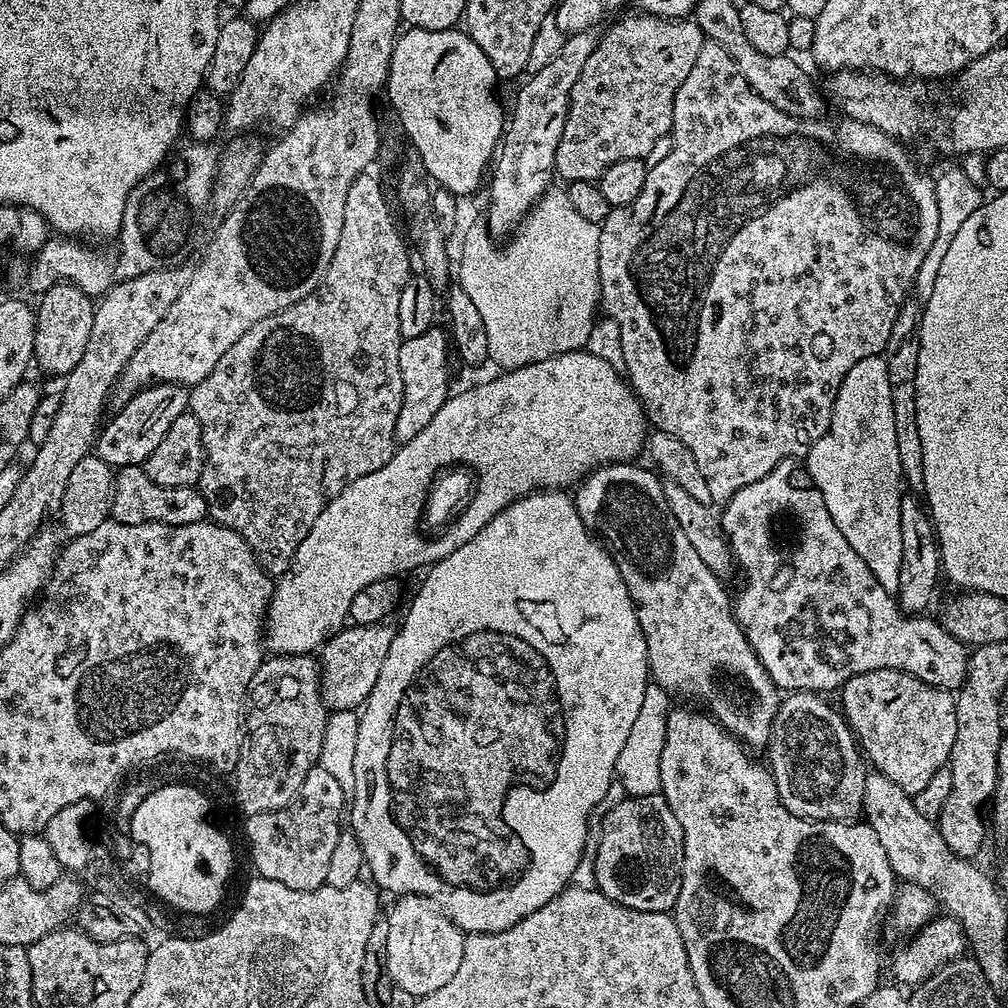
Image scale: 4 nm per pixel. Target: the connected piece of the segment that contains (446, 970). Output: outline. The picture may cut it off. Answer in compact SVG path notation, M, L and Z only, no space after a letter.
M404 894L397 900L400 901L393 906L392 913L386 916L389 922L386 962L390 977L415 998L434 994L438 986L450 982L462 963L465 933L426 896Z

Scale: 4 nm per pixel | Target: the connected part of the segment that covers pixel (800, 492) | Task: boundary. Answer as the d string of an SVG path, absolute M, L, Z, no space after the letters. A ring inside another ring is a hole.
M799 459L783 460L766 478L758 478L758 482L750 482L750 486L742 486L734 498L730 498L727 504L723 505L719 513L720 527L724 530L724 536L728 545L732 547L732 554L735 563L744 571L744 585L740 593L734 596L734 611L738 626L746 634L754 654L758 654L758 662L770 674L770 678L776 683L777 688L788 692L815 692L817 694L835 693L844 687L844 683L858 674L866 674L870 670L898 670L918 678L935 688L947 688L949 690L959 689L960 684L966 678L968 669L969 649L957 636L951 636L939 619L931 620L928 614L909 614L901 610L899 603L891 592L882 590L882 582L870 574L870 566L854 554L854 546L842 538L842 530L834 526L834 518L830 518L830 510L826 510L826 502L822 502L822 494L812 485L812 479L807 467Z

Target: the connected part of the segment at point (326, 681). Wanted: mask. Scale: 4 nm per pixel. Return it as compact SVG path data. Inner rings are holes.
M353 623L351 626L341 628L324 643L323 648L319 649L320 696L324 699L325 708L332 712L351 712L359 709L367 700L370 690L374 690L374 682L378 682L382 662L386 662L390 642L394 642L396 637L396 628L390 624Z

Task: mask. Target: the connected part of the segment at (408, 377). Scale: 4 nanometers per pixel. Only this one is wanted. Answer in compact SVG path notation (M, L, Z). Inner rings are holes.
M433 326L426 330L426 334L418 334L418 338L410 338L400 345L398 366L402 370L402 386L404 387L404 401L402 410L398 414L398 422L394 426L397 445L410 442L410 438L426 427L442 410L448 401L448 350L450 354L450 340L440 326Z

